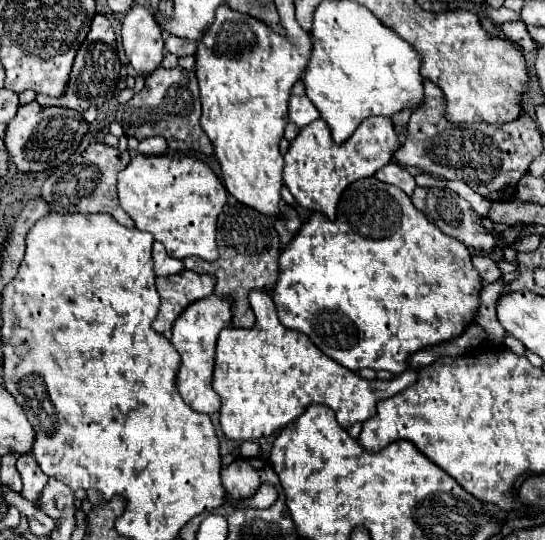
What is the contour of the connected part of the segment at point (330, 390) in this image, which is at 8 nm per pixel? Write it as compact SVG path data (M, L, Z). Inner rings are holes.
M264 290L250 292L256 314L254 328L224 328L216 342L216 364L212 388L222 400L220 426L230 440L256 440L270 436L298 418L310 404L318 402L336 412L340 426L366 422L376 414L380 398L390 398L416 382L416 372L406 370L394 380L364 380L322 354L306 334L284 328L276 316L274 302Z

